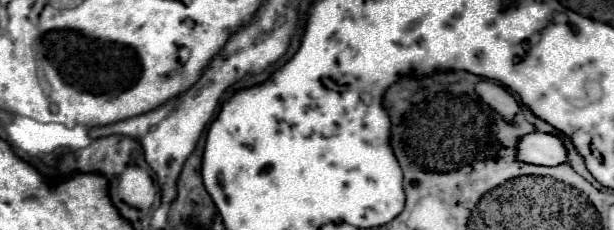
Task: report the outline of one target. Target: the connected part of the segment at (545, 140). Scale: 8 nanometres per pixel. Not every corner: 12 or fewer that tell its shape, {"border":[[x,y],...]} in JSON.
{"border":[[549,133],[517,141],[517,161],[531,165],[567,163],[563,143]]}

